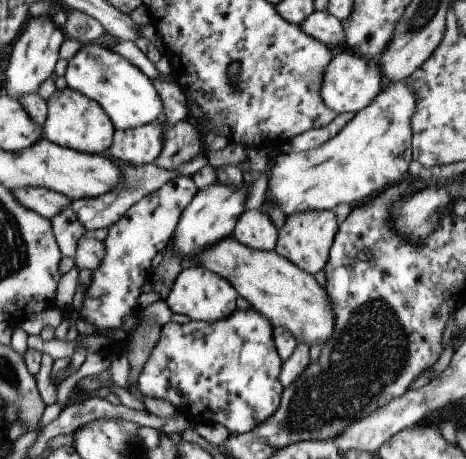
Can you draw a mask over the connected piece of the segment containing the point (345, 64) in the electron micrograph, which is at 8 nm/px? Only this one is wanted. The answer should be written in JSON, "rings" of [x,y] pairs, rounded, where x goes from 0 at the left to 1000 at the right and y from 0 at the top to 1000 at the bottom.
{"rings":[[[734,113],[717,122],[695,159],[687,211],[723,248],[738,244],[764,246],[807,216],[807,209],[822,196],[820,155],[809,126],[766,122],[764,118]]]}

